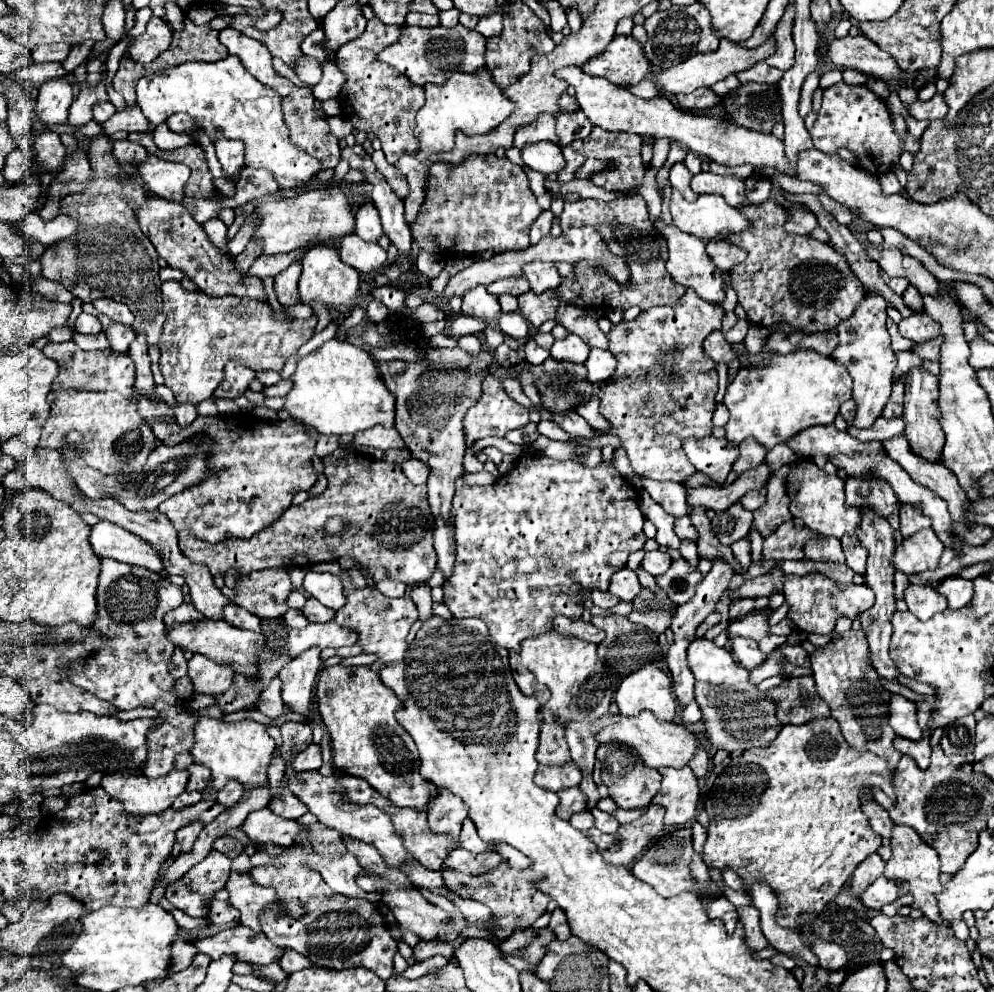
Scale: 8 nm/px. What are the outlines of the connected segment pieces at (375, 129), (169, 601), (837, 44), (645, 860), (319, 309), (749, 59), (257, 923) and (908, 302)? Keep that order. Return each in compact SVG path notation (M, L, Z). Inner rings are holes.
M371 18L367 22L367 30L347 42L337 52L337 68L345 74L345 84L339 94L341 110L349 116L355 130L373 132L383 146L383 152L391 164L397 162L403 154L411 154L419 150L419 140L415 136L415 114L425 102L425 92L421 86L409 82L399 70L387 66L377 60L377 52L383 46L391 46L401 36L401 26L387 26L379 18Z
M103 558L101 560L101 574L99 574L99 588L97 588L97 604L99 604L99 614L97 620L93 622L93 630L99 630L105 638L107 644L95 654L91 656L87 662L75 662L67 668L69 680L95 694L101 700L111 702L113 706L117 706L119 710L133 710L139 706L147 706L147 708L155 708L159 710L163 724L155 730L149 732L149 756L147 762L137 768L137 770L123 770L123 776L131 776L131 774L145 774L147 778L159 778L169 774L171 770L187 770L193 764L191 758L191 746L193 746L193 724L197 722L195 716L185 712L185 704L175 700L173 690L173 676L169 674L169 662L175 650L175 644L169 642L167 632L165 632L165 624L163 624L163 616L177 608L183 602L183 592L181 586L175 586L173 582L169 582L169 578L165 574L159 572L151 572L145 570L141 566L129 566L123 562L117 562L113 558Z
M863 34L835 38L829 46L829 56L837 68L853 68L881 78L891 88L905 82L905 74L899 70L897 62Z
M681 828L675 832L675 838L663 838L659 842L653 842L645 854L633 864L633 876L647 882L649 886L653 886L657 890L657 894L669 898L669 896L677 896L685 890L695 890L697 882L691 878L691 870L689 870L689 860L693 856L693 844L691 844L691 830Z
M313 302L311 307L318 318L318 322L315 327L315 333L319 333L332 321L330 310L326 305L318 302Z
M773 32L769 34L769 40L757 48L743 48L739 46L737 42L729 42L729 40L723 40L719 44L719 50L717 52L711 52L711 54L695 54L693 58L669 68L669 70L663 70L659 76L657 76L657 84L659 88L665 92L665 94L679 94L679 92L693 92L701 86L713 86L715 82L719 80L725 80L729 74L737 74L741 70L747 70L749 66L755 66L757 62L765 60L769 54L773 54L775 50L775 40L773 40Z
M231 872L225 888L229 892L229 902L241 912L241 924L249 926L255 932L261 930L261 914L267 908L277 910L277 904L273 902L275 890L257 886L251 874Z
M909 286L901 298L903 298L903 302L905 302L905 306L909 310L913 310L913 312L923 310L923 298L921 298L921 294L919 294L919 290L915 286Z

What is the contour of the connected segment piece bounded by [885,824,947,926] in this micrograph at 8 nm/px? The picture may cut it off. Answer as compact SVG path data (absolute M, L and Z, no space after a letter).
M893 826L893 834L891 834L891 858L887 860L887 868L885 868L885 876L887 878L897 878L899 882L909 882L909 894L915 898L913 908L923 910L923 914L935 922L935 924L945 924L945 920L937 914L937 900L935 894L939 894L941 882L939 882L939 858L937 852L909 826Z

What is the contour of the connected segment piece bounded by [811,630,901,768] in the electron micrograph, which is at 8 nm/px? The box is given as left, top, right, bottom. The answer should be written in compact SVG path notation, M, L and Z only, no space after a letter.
M861 630L853 632L853 638L835 638L825 648L817 648L811 654L811 670L817 682L819 696L831 706L831 716L839 722L845 740L859 752L873 752L887 760L889 768L895 768L901 752L893 748L895 732L889 726L889 698L891 692L879 684L879 676L869 662L869 646Z

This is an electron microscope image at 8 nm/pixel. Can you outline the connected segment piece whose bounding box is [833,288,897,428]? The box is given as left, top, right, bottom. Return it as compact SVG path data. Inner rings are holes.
M865 288L863 300L855 306L853 314L837 326L839 346L833 352L833 358L847 366L853 378L853 400L857 404L857 416L853 426L855 428L869 428L879 416L883 406L889 400L891 384L893 384L893 370L897 366L895 352L891 350L889 332L885 328L885 298L881 294L873 294Z

